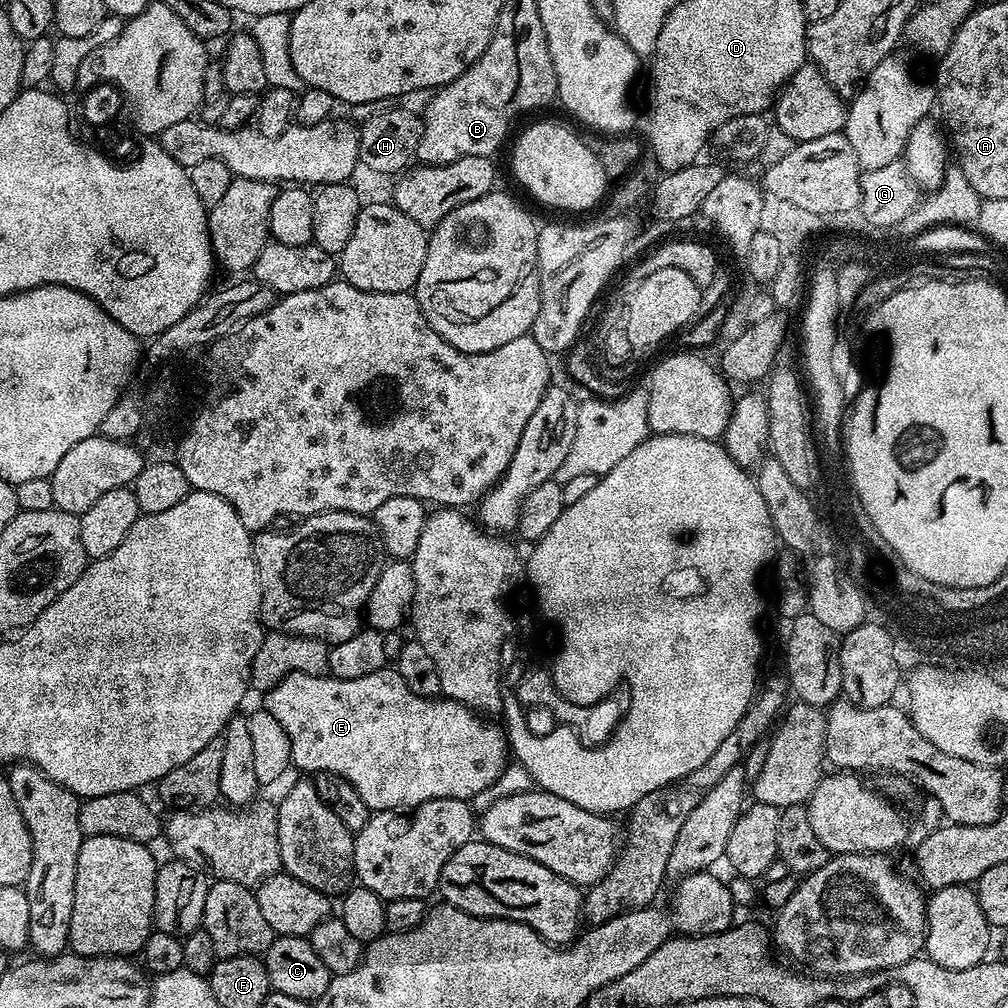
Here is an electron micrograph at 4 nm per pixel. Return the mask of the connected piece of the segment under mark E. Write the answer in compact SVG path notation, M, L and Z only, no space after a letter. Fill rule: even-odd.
M381 670L374 674L366 674L366 678L346 678L345 680L331 674L315 676L295 672L282 678L282 682L278 682L278 686L274 686L271 692L267 693L266 700L268 700L267 712L274 714L274 718L278 718L282 730L286 730L286 734L290 738L291 767L293 769L301 768L304 771L301 773L304 774L329 772L346 778L346 782L350 782L350 786L354 786L354 790L358 790L358 798L362 798L362 802L366 802L368 811L372 814L417 808L422 802L430 802L438 798L471 801L479 792L490 787L510 763L510 745L501 729L499 732L494 725L487 724L484 721L487 719L483 715L473 712L464 704L447 698L429 698L414 694L410 690L410 686L406 686L406 682L402 682L402 678L395 670Z

